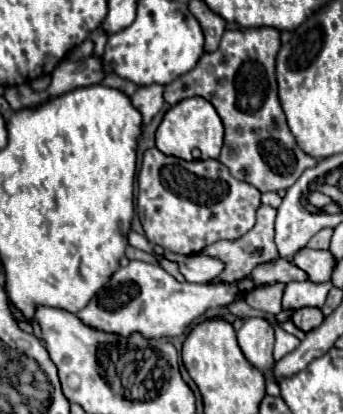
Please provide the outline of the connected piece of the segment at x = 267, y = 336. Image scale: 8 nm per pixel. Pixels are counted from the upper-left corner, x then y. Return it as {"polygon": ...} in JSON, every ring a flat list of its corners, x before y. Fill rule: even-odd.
{"polygon":[[247,318,237,332,239,346,245,354,245,358,259,370,269,370,275,360,273,360,273,326,265,318]]}

